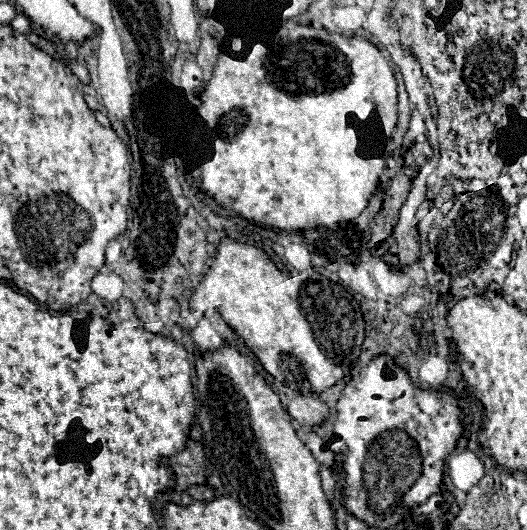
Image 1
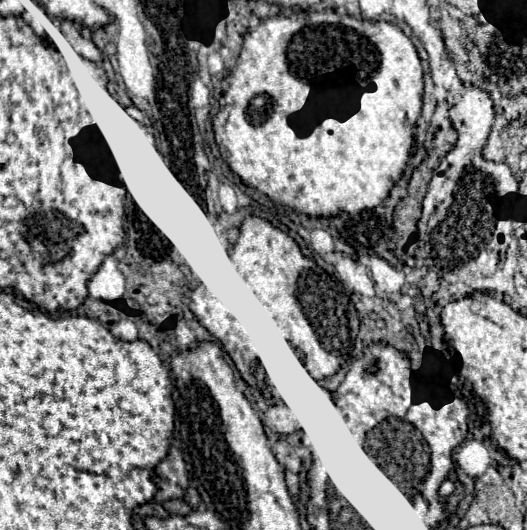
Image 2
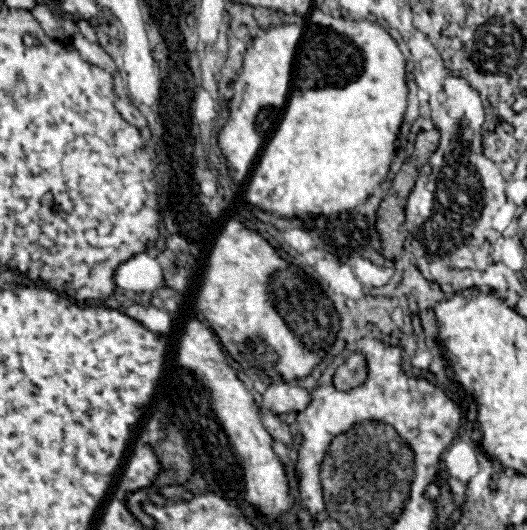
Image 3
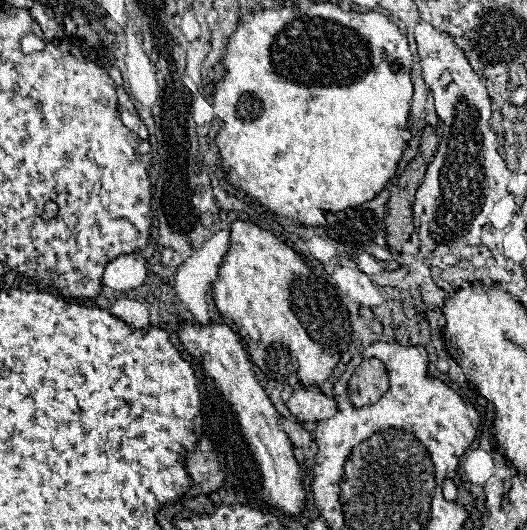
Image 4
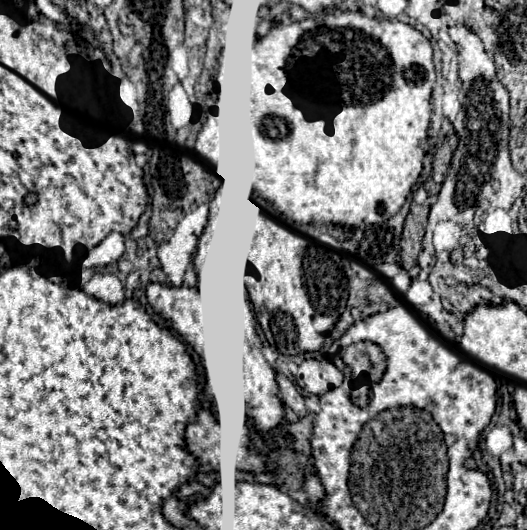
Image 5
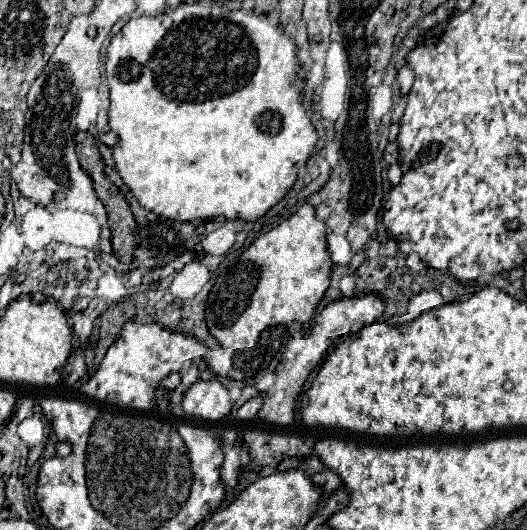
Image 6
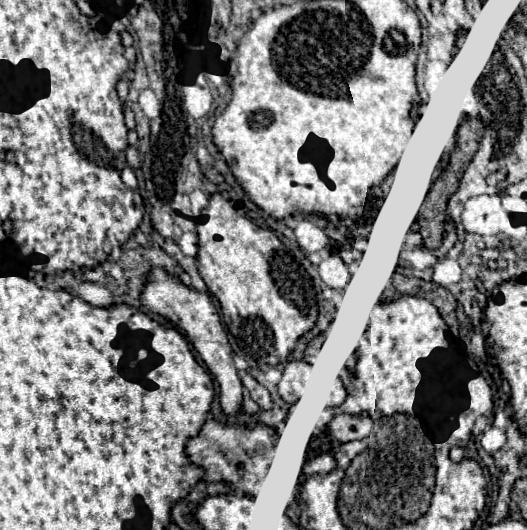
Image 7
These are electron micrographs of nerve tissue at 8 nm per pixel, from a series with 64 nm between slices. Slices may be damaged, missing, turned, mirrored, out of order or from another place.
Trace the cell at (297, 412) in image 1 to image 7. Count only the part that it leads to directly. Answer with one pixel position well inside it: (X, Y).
(300, 381)

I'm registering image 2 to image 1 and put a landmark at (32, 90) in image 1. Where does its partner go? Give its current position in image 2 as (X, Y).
(38, 91)

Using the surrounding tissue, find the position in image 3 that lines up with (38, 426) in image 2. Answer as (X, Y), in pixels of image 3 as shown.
(67, 424)

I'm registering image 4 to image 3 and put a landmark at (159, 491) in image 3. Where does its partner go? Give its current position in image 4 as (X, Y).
(183, 503)

